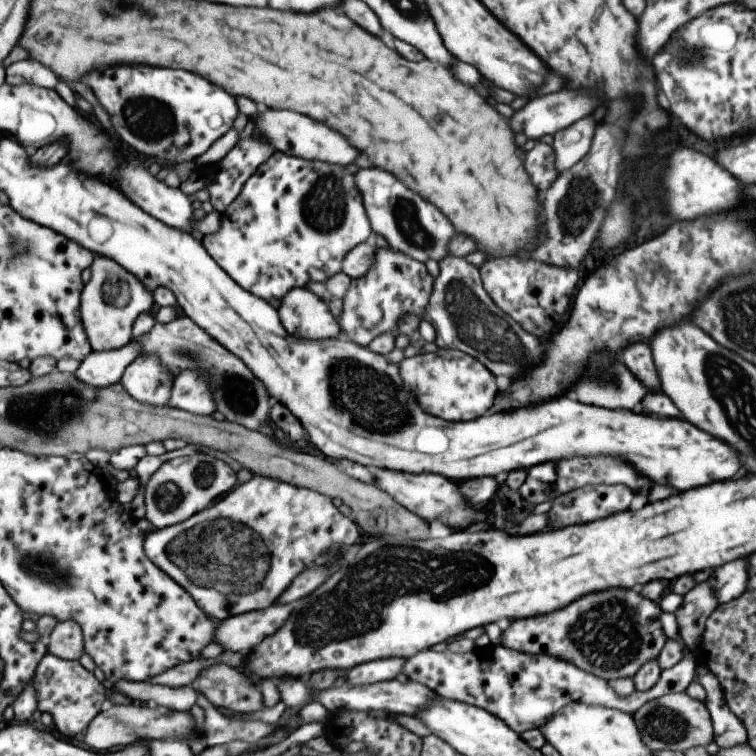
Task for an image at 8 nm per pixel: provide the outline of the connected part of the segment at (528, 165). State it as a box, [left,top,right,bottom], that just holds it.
[523,142,558,191]

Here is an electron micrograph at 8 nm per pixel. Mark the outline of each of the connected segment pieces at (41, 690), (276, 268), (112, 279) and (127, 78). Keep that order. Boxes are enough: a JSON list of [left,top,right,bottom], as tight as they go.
[[30,652,105,741],[200,151,373,303],[79,254,152,351],[85,66,238,166]]

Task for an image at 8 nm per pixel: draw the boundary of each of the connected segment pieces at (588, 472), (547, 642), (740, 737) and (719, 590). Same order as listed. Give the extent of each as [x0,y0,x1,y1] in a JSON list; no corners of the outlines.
[[518,456,647,507],[501,590,666,681],[692,664,747,749],[709,560,747,604]]

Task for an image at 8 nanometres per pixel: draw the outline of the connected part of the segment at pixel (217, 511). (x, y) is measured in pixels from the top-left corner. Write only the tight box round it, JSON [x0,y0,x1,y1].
[143,475,359,622]

